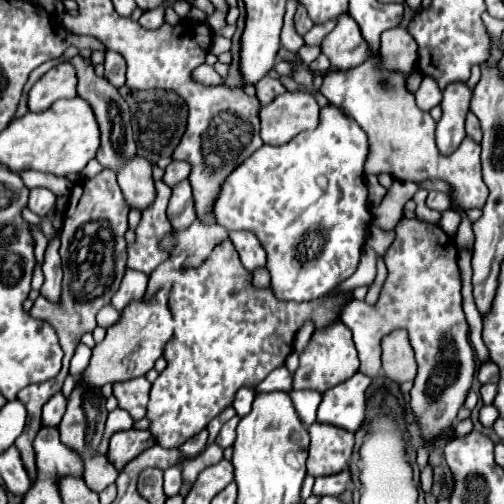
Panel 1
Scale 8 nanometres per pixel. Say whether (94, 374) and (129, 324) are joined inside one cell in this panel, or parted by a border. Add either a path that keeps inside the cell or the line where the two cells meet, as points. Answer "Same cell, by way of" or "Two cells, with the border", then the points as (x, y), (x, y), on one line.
Same cell, by way of (113, 346)

